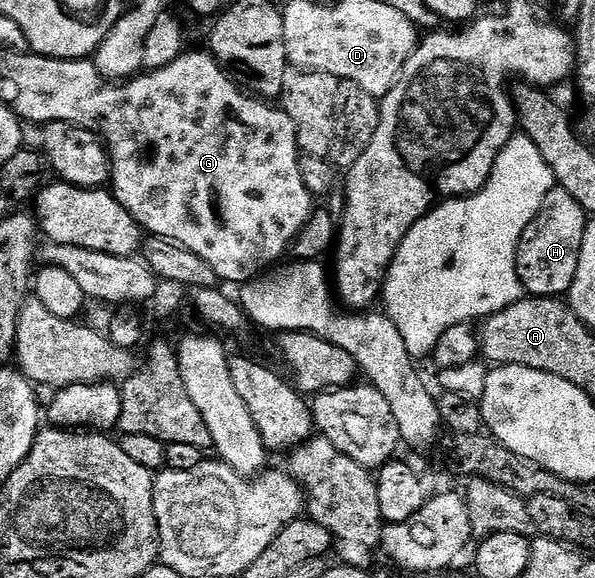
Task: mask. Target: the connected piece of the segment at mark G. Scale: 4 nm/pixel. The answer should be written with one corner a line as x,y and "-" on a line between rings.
185,51
176,61
162,66
156,71
145,71
127,82
116,85
107,84
106,77
96,69
91,59
60,60
41,57
40,66
44,70
39,75
37,84
30,87
30,94
20,100
17,115
25,122
34,122
37,126
53,124
55,120
65,120
76,128
85,128
87,132
96,133
97,137
106,145
112,161
112,175
110,177
110,191
122,207
135,218
145,233
161,236
162,241
188,248
198,258
205,259
213,267
221,281
229,280
233,286
239,286
254,276
261,275
265,270
271,269
276,260
284,251
289,251
290,245
295,241
297,234
304,229
304,223
309,220
314,211
313,194
306,188
302,180
300,161
302,153
300,145
296,142
296,124
287,112
279,107
271,108
254,97
244,97
240,88
231,80
233,77
222,67
215,56
204,52

